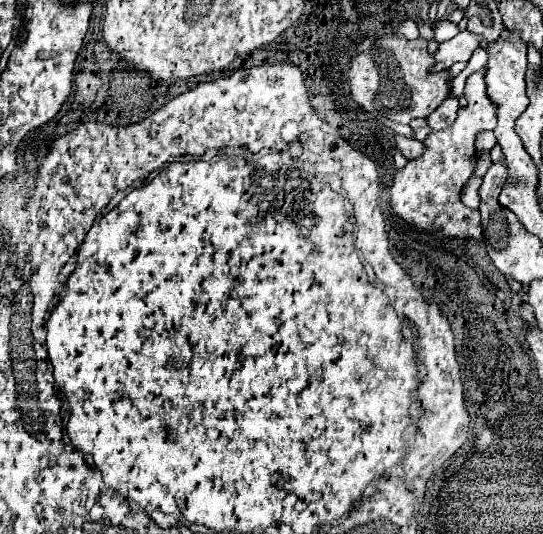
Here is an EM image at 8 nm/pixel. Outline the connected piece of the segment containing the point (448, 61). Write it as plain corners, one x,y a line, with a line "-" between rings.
461,31
453,39
449,39
445,43
439,43
439,49
433,55
435,63
431,67
431,73
447,71
457,61
467,63
469,57
471,57
471,53
477,49
477,45
479,45
481,39
483,37
479,37
479,35
473,35
469,31

